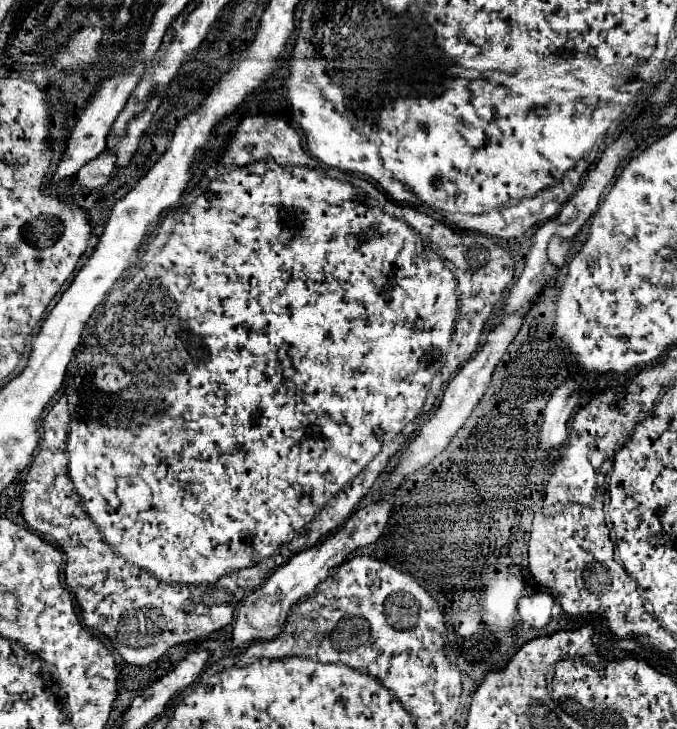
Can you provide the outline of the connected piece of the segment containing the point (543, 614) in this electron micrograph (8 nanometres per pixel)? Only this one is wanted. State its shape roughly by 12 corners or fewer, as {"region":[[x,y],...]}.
{"region":[[536,591],[520,599],[524,625],[544,627],[554,597]]}

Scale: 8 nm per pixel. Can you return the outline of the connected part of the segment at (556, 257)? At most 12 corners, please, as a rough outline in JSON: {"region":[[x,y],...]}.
{"region":[[552,237],[548,257],[556,269],[562,269],[574,249],[576,237],[560,241]]}

